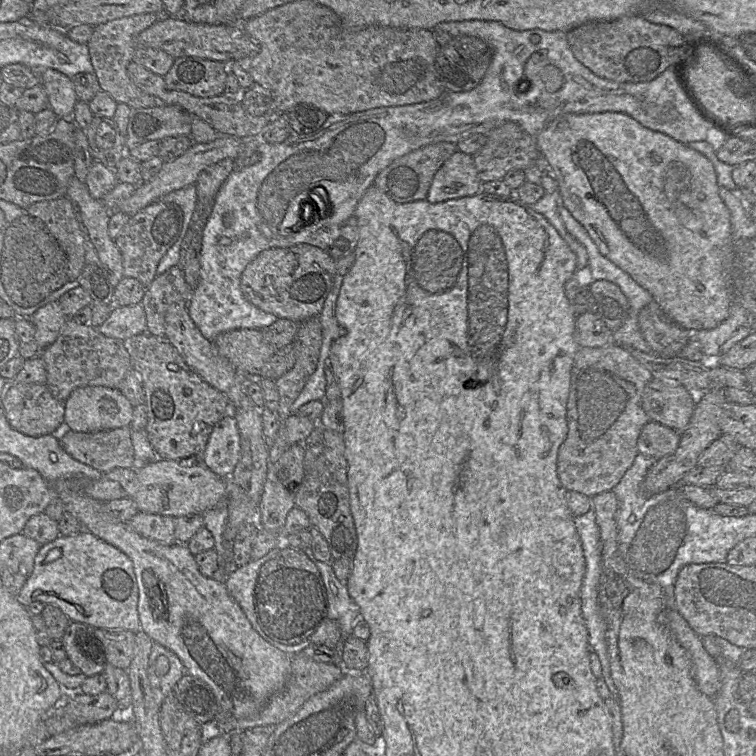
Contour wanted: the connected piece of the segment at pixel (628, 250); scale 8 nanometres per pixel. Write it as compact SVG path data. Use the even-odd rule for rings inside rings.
M621 112L563 114L544 128L535 138L535 142L542 156L552 167L553 178L558 184L560 204L585 228L599 252L647 290L672 321L684 329L700 331L714 329L728 317L733 303L731 263L734 241L731 214L719 195L720 187L715 169L707 157L666 134L644 127L630 115Z

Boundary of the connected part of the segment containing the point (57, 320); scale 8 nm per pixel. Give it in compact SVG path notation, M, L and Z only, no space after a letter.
M58 301L46 304L31 316L35 340L41 350L55 342L67 319Z

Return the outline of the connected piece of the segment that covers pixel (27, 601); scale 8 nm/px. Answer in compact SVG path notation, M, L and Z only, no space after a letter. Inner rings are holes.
M82 529L80 532L70 535L62 536L59 535L55 540L42 545L34 561L33 572L27 579L26 583L19 592L17 599L24 606L27 607L35 601L42 602L44 604L51 604L58 607L70 621L81 622L86 624L90 628L104 628L104 629L124 629L132 632L137 632L140 630L139 616L137 611L138 604L138 587L137 581L133 570L133 563L131 559L125 555L122 551L116 547L106 543L102 539L96 537L89 531Z

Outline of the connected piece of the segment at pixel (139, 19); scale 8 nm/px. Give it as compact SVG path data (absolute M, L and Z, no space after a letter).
M155 13L138 14L97 25L94 27L87 44L94 74L98 79L101 90L107 92L117 103L125 103L132 109L166 105L162 99L139 89L128 74L128 65L136 50L136 37L153 25L160 17Z

